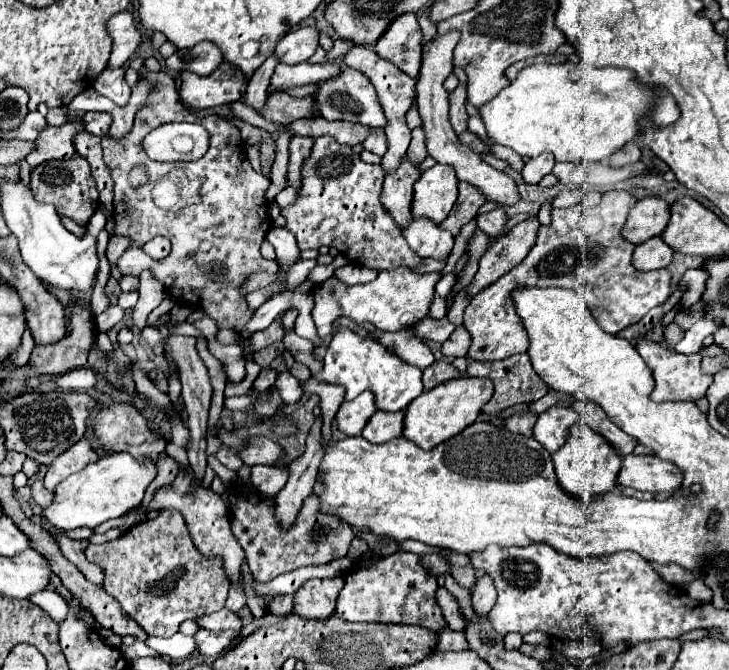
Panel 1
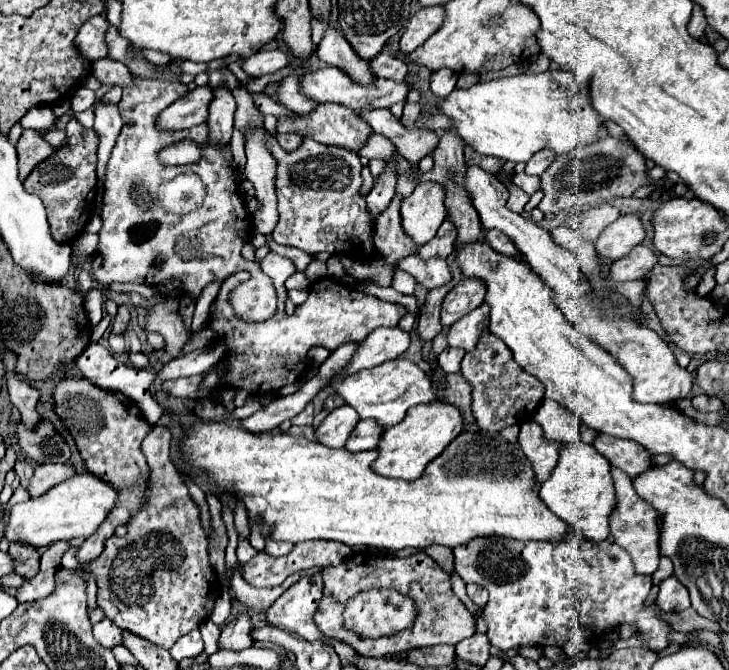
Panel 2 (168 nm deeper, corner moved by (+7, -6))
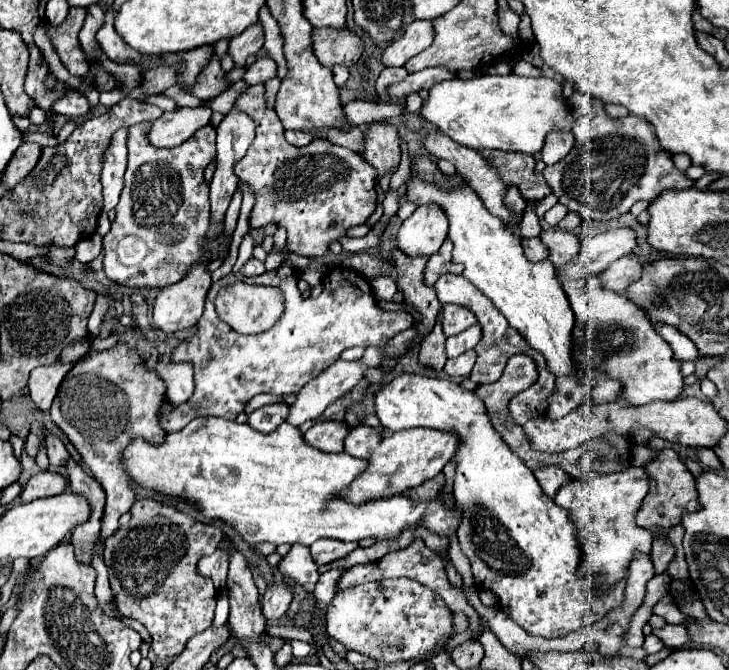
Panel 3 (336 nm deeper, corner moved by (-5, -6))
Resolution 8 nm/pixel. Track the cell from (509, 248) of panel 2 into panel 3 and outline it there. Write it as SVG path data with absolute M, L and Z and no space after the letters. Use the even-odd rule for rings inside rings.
M524 239L522 247L530 261L544 261L548 257L548 249L540 239Z

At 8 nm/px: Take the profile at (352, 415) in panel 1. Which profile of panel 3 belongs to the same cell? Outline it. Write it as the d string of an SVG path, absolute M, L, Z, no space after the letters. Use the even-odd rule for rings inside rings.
M314 423L302 437L308 445L314 449L320 449L322 453L342 453L344 451L344 437L348 435L346 423Z

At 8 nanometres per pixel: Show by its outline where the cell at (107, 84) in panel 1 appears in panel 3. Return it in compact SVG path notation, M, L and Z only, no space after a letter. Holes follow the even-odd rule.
M118 129L114 133L114 139L108 147L108 151L104 153L104 167L102 167L102 195L104 195L104 211L114 209L114 205L118 203L118 197L122 193L122 185L124 185L124 171L126 171L126 159L128 159L128 151L126 151L126 135L128 129Z

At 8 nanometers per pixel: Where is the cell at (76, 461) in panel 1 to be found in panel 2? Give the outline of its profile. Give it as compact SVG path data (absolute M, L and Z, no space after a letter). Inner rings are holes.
M60 463L38 465L36 471L34 471L34 477L30 479L28 493L30 493L30 497L40 497L50 487L54 487L54 485L70 479L72 475L76 475L76 469L72 465L60 465Z

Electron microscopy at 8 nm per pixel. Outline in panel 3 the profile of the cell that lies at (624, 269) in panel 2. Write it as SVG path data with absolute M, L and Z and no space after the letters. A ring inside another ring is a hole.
M636 255L620 257L600 273L600 285L604 285L604 289L610 289L614 293L624 293L626 287L640 277L640 273L642 265L638 263Z

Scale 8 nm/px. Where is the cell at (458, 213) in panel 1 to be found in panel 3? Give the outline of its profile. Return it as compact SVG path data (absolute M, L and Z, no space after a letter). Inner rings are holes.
M446 239L444 245L440 247L440 251L428 259L428 265L424 269L424 283L426 285L432 287L438 281L438 277L444 273L462 275L462 265L450 263L450 255L452 255L452 243Z

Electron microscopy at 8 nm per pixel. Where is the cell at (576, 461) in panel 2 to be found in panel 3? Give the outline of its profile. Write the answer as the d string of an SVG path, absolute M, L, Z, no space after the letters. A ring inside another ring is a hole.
M632 465L622 473L592 473L588 479L572 479L558 491L554 503L570 513L570 521L576 525L578 539L582 543L582 563L578 567L578 575L592 577L592 581L600 579L598 585L592 585L592 597L598 597L612 589L618 581L624 581L636 553L648 555L652 551L652 533L636 527L634 523L646 493L648 473L644 467Z

